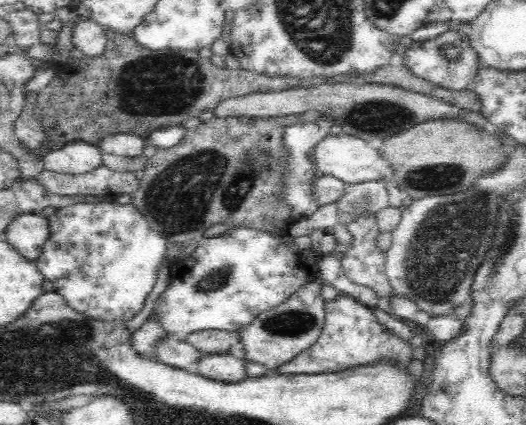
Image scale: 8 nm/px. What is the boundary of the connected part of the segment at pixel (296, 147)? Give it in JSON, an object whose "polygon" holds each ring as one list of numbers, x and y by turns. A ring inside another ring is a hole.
{"polygon":[[320,117,312,121,305,121,295,123,290,127,286,127,284,131,284,146,288,148,286,153,286,191,284,191,284,198,286,202,292,206,292,218,294,220,307,218,316,211,317,203,313,196,312,183,315,181,314,166,309,158,310,150,327,135,330,135,334,127,334,120,326,117]]}

